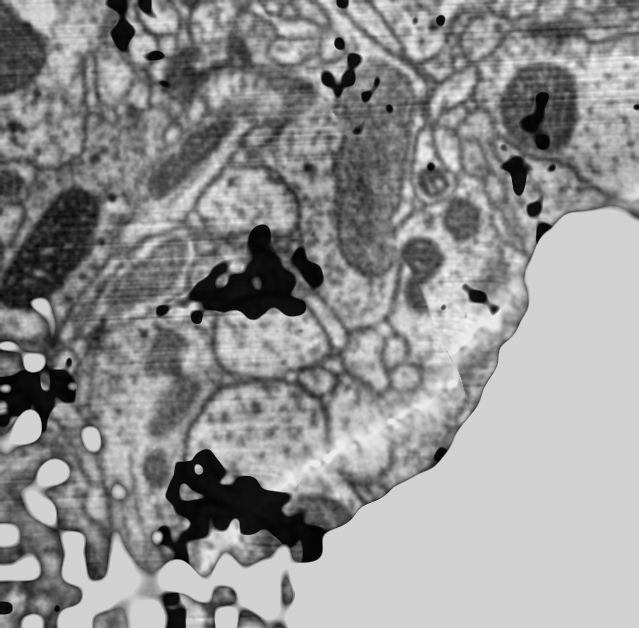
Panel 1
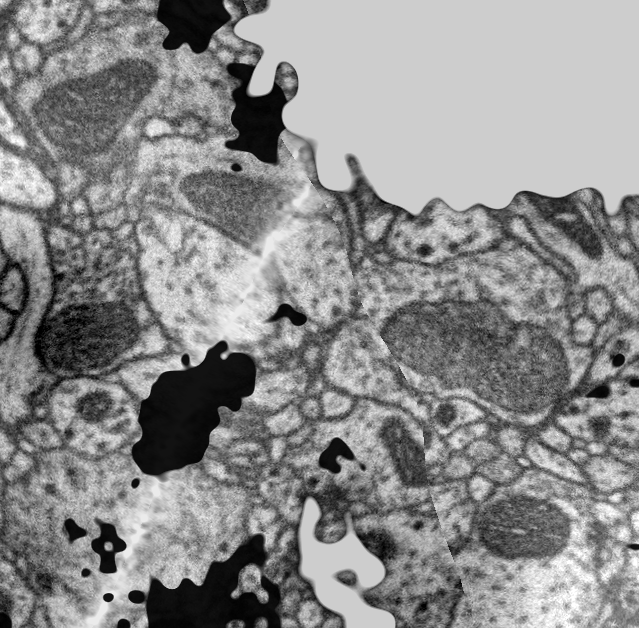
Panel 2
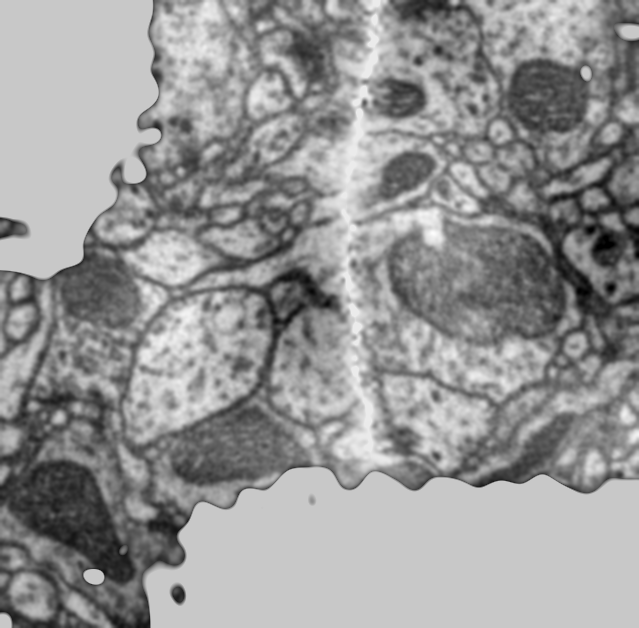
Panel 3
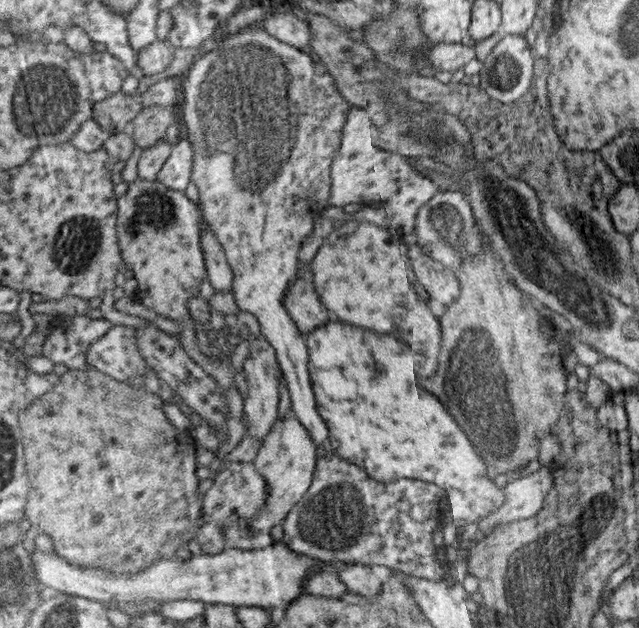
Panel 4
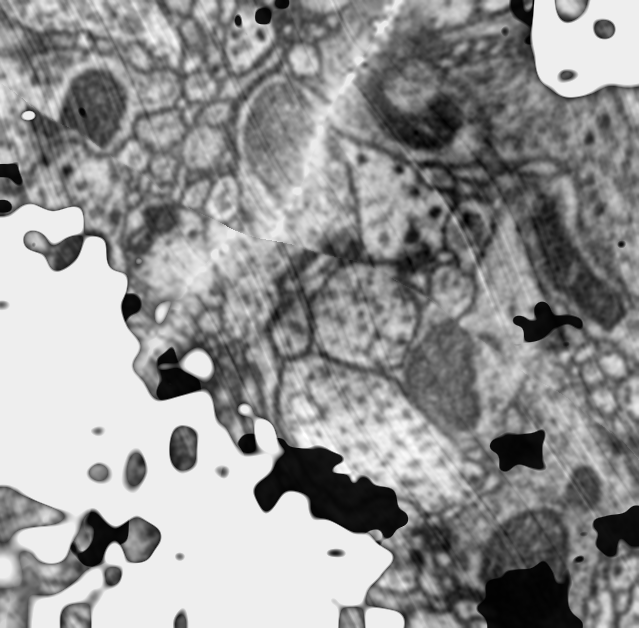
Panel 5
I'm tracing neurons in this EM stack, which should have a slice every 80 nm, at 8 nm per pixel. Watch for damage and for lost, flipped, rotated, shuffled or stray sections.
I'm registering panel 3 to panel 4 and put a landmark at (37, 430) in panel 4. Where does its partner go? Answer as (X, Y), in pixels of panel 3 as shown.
(198, 19)

